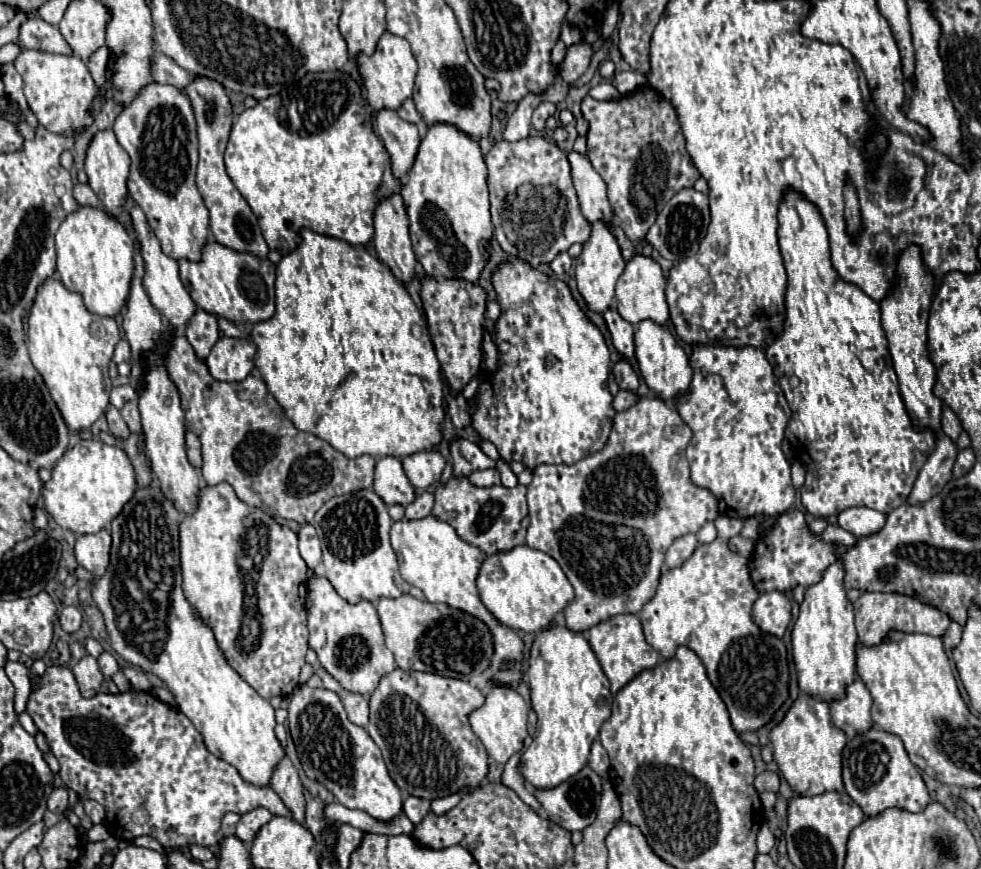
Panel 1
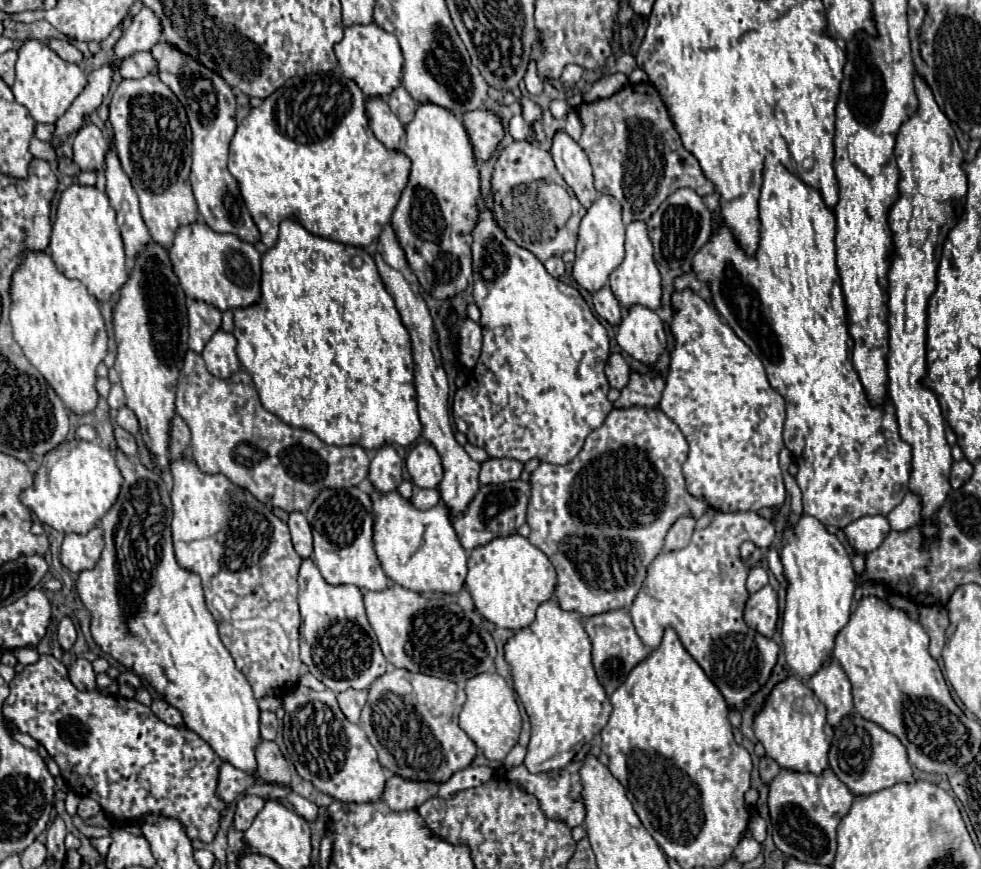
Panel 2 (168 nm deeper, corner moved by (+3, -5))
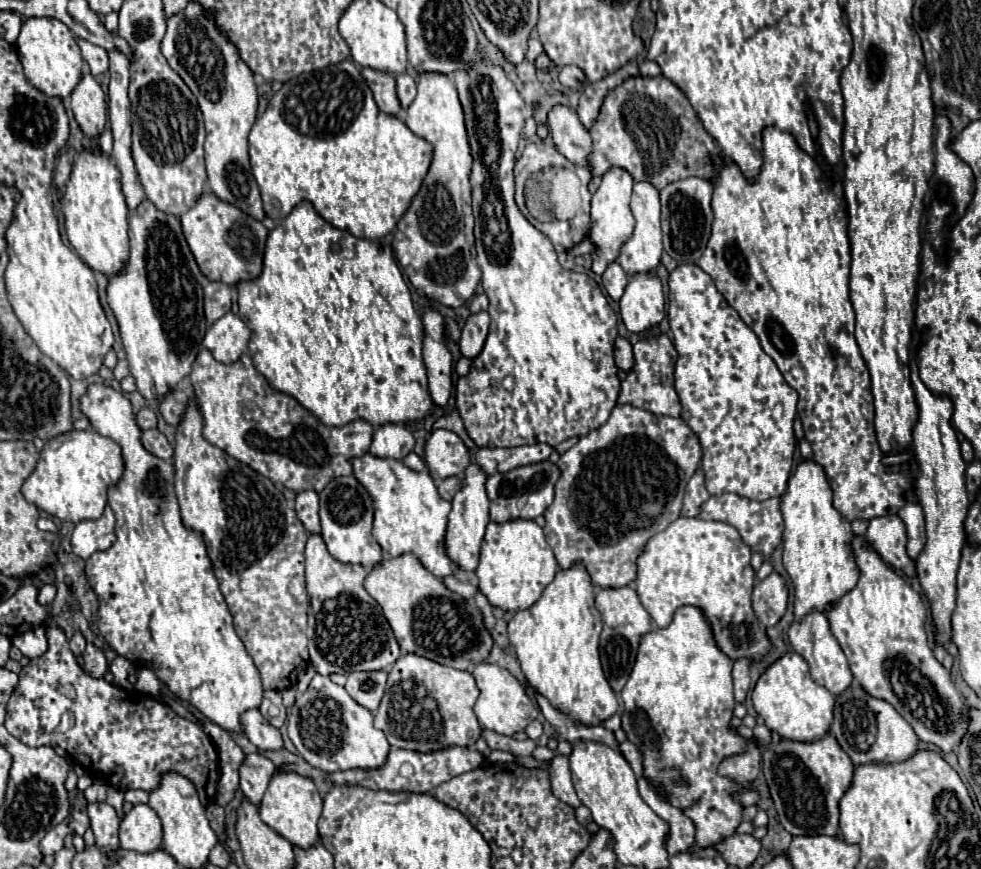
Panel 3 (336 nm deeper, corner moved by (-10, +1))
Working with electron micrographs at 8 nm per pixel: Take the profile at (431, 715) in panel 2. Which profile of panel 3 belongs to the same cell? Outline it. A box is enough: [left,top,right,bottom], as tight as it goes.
[375,653,481,753]

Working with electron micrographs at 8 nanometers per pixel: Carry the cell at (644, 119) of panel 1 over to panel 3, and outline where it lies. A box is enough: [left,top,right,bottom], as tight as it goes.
[589,77,723,191]

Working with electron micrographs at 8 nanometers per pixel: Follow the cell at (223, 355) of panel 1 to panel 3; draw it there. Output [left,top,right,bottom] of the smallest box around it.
[203,311,249,365]

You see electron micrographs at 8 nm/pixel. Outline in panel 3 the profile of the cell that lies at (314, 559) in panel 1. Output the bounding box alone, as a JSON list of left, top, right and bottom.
[295,491,321,535]

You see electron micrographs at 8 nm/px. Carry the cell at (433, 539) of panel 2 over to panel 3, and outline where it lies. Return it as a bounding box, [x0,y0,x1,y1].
[353,453,457,579]

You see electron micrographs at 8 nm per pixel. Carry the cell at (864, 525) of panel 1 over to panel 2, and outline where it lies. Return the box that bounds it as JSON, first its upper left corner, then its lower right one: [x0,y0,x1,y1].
[844,515,890,555]

